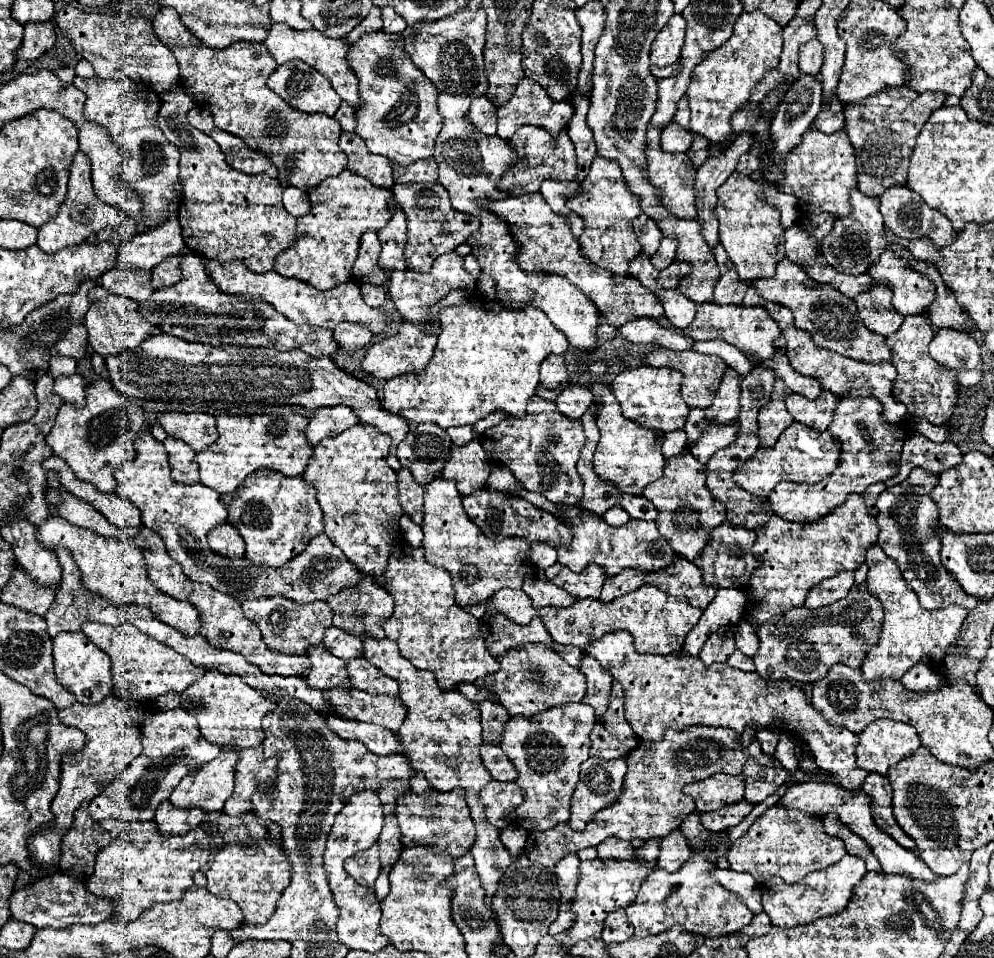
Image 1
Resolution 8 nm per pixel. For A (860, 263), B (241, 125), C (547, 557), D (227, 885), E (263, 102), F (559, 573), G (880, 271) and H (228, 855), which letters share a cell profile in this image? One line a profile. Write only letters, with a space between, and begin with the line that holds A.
A
B E
C
D H
F
G

